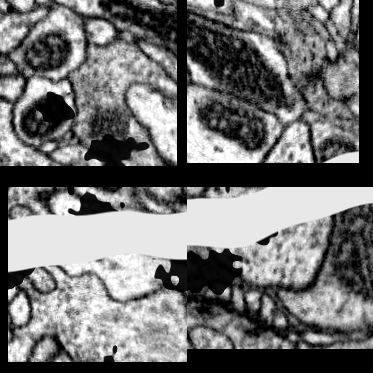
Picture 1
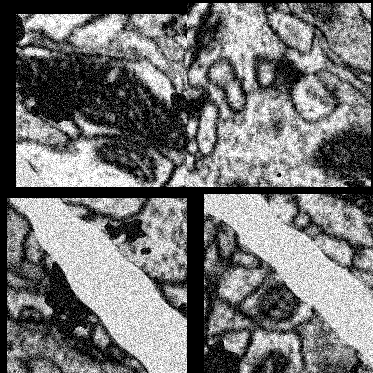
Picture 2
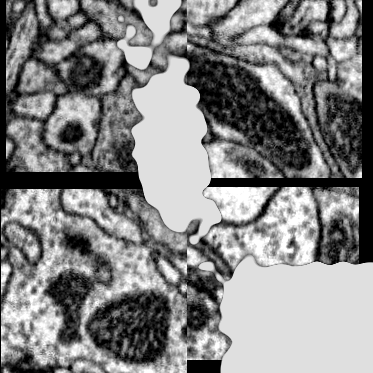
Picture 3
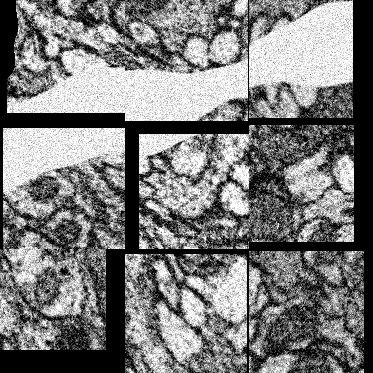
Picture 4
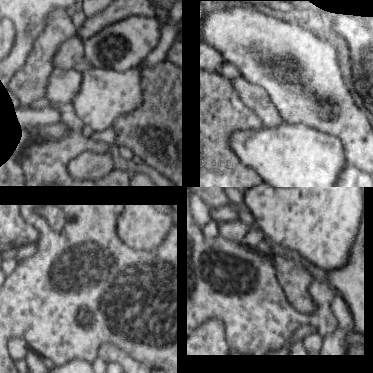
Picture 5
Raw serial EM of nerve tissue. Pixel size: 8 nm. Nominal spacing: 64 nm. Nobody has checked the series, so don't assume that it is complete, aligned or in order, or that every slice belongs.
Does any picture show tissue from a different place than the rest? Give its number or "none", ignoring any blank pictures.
4

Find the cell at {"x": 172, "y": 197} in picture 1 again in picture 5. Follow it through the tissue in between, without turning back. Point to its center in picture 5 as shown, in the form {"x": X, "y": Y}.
{"x": 171, "y": 132}

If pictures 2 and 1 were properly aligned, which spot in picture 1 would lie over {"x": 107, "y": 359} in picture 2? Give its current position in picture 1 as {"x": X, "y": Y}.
{"x": 281, "y": 333}

